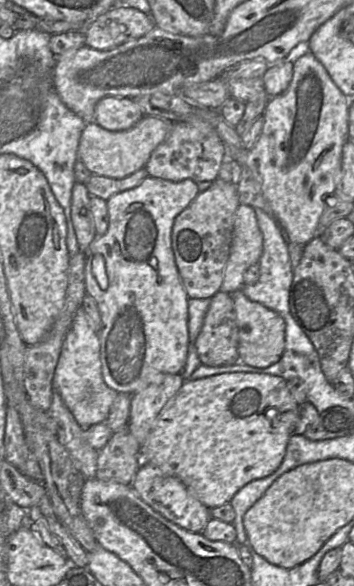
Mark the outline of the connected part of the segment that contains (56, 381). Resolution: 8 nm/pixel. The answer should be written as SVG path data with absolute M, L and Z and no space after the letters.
M80 307L64 341L53 377L53 390L57 392L84 429L106 422L111 406L119 395L104 381L101 363L99 333L92 327L83 307Z

